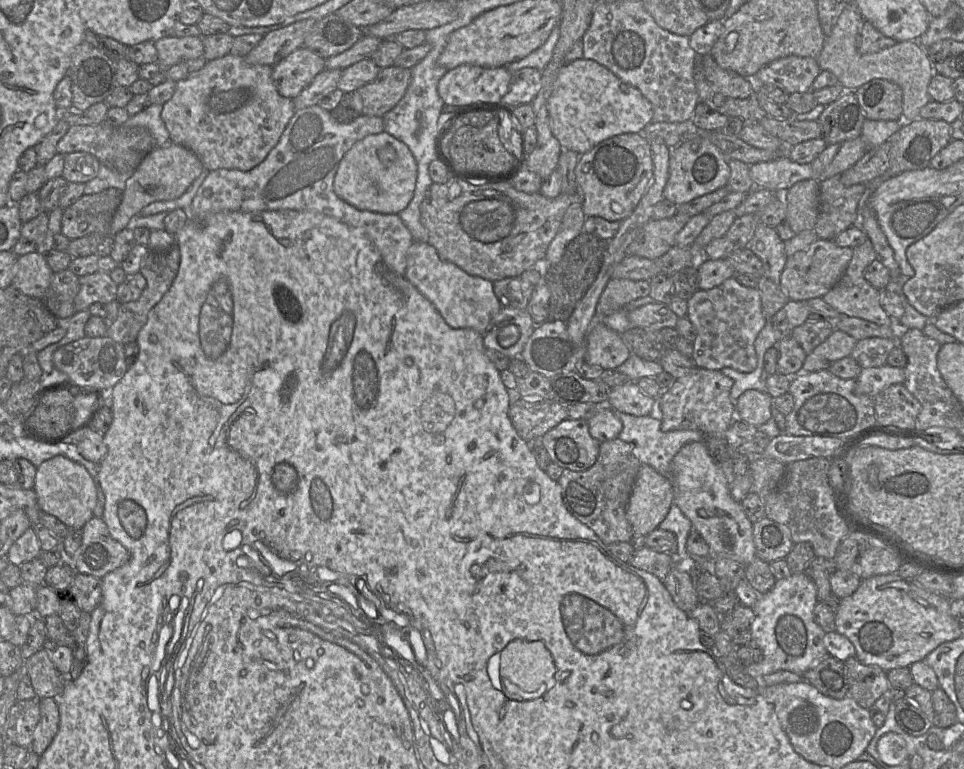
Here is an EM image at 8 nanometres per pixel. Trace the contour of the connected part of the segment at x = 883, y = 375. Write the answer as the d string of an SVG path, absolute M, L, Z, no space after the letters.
M885 364L880 367L862 368L856 379L856 393L874 398L879 392L893 384L903 384L903 368Z

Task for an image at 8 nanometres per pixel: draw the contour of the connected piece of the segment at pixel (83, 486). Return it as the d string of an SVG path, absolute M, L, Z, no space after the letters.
M55 456L36 469L33 490L40 511L56 517L68 528L82 529L94 517L97 502L97 490L86 468L65 456Z

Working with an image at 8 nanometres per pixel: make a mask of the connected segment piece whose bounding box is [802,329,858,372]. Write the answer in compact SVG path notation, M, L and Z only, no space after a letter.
M834 329L824 342L806 356L802 372L827 370L835 361L850 356L857 341L845 332Z

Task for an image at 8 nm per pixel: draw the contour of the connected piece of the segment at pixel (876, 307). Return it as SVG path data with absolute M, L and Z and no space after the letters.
M869 238L853 248L853 257L837 284L822 298L840 314L861 318L879 326L894 327L895 321L885 312L880 304L880 290L873 287L864 277L865 269L878 259L874 246Z

